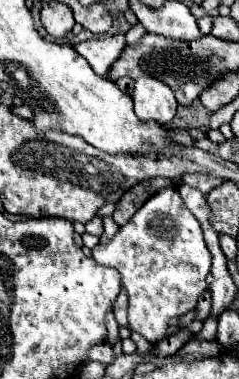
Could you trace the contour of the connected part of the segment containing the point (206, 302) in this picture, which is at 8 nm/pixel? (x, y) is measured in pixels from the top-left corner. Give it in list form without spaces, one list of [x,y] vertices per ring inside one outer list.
[[[206,290],[202,296],[200,296],[200,300],[198,300],[198,306],[196,306],[196,320],[206,320],[208,316],[210,316],[210,310],[212,310],[212,300],[210,300],[210,292]]]

